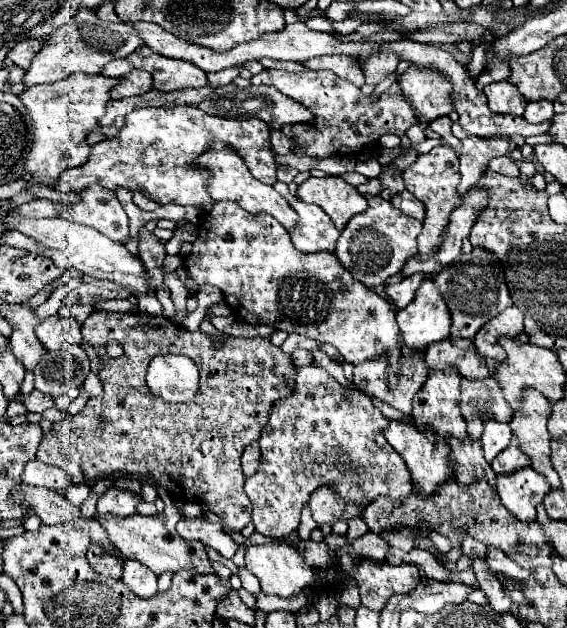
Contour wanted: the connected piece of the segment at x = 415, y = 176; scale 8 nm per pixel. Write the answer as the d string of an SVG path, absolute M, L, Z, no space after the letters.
M438 145L426 155L418 155L418 159L402 173L406 189L418 197L426 207L426 219L422 223L422 233L418 235L418 247L420 255L432 255L436 251L436 245L440 243L442 231L448 227L450 213L456 205L462 203L462 195L456 193L456 187L460 183L460 173L456 169L458 155L450 145Z

